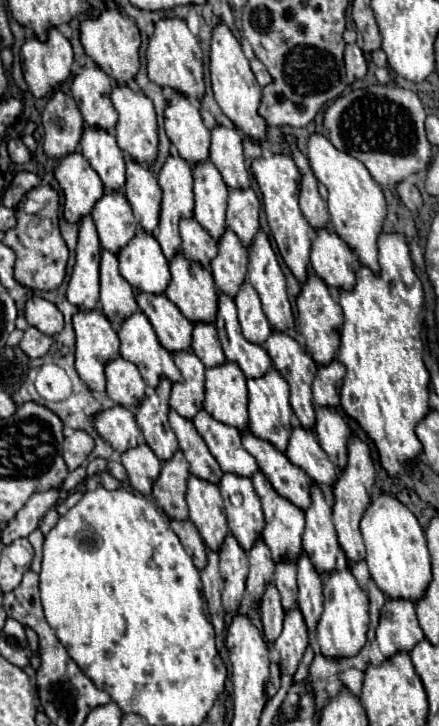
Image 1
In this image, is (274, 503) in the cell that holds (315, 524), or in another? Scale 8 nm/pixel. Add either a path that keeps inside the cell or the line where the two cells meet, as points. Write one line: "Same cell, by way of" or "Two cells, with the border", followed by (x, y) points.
Two cells, with the border (303, 553), (302, 536), (305, 530), (305, 513)

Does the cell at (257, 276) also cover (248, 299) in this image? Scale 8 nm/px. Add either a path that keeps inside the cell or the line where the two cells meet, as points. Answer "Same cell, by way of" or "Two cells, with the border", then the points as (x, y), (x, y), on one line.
Two cells, with the border (247, 281), (258, 293), (262, 303), (262, 310), (266, 318), (268, 318), (273, 331)

